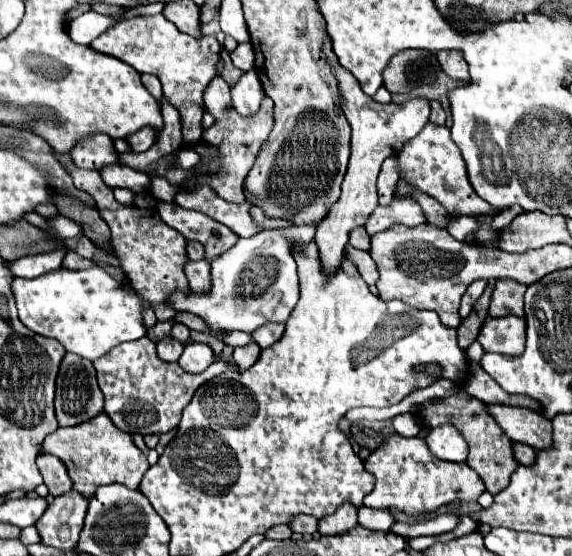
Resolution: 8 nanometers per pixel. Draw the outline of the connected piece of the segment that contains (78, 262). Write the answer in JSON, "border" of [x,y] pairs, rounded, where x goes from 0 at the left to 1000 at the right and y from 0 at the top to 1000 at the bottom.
{"border":[[[119,453],[119,460],[112,460],[112,468],[108,468],[108,482],[119,482],[119,486],[150,486],[161,478],[164,478],[161,468],[150,468],[150,464],[136,460],[133,453]]]}

